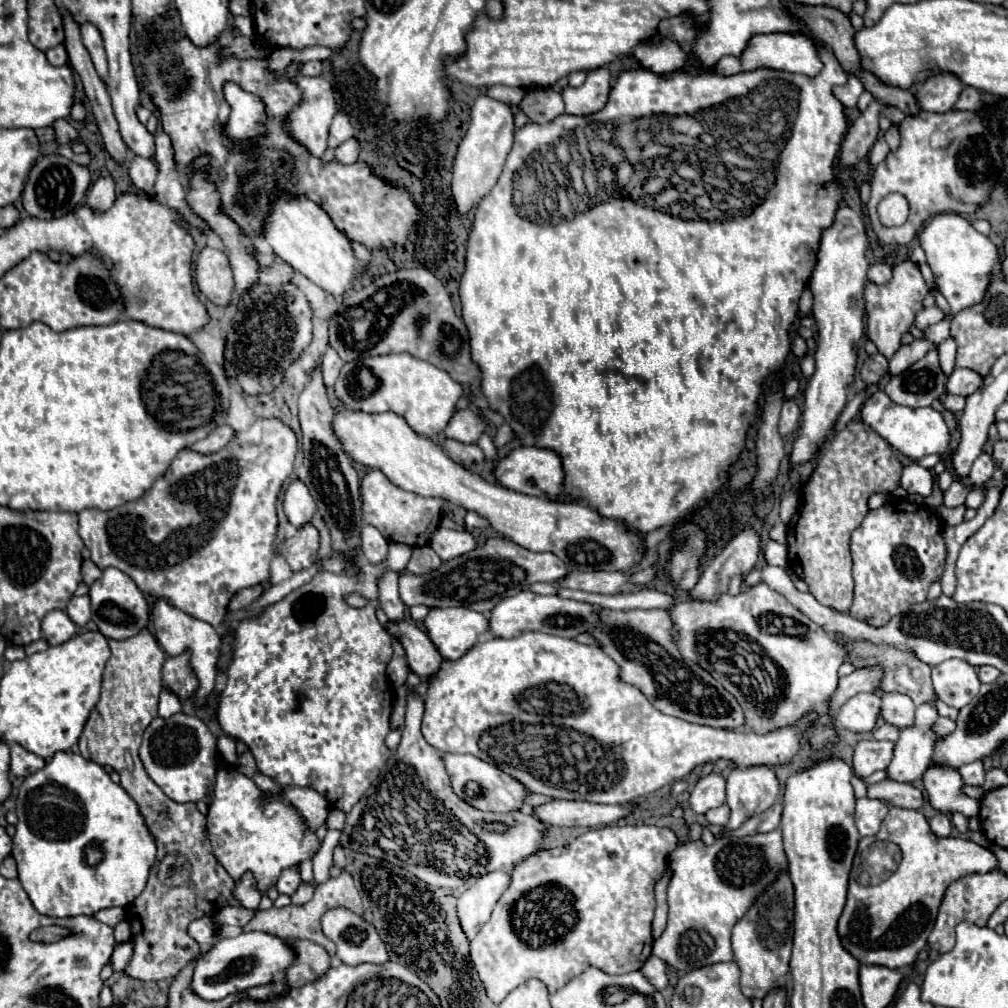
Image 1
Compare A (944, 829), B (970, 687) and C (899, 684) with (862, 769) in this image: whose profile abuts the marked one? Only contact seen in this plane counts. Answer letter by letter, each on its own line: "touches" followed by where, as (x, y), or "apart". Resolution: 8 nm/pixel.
A: apart
B: apart
C: apart

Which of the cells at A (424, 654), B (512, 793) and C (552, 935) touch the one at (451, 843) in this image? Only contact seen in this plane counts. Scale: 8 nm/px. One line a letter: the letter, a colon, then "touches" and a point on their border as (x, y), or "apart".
A: touches (416, 695)
B: touches (462, 799)
C: touches (522, 859)

